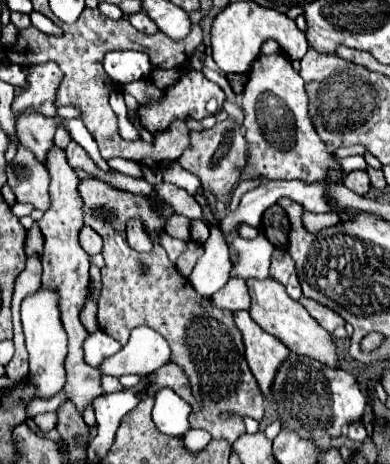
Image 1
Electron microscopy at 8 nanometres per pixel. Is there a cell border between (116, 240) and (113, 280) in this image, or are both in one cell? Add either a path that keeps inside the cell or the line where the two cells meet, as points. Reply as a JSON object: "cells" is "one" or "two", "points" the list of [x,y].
{"cells":"one","points":[[123,259]]}

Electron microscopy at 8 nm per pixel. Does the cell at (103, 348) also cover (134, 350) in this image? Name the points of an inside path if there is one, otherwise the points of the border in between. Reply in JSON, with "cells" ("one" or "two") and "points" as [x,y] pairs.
{"cells":"two","points":[[97,368],[106,358],[113,356],[114,354],[116,354],[116,352],[119,352],[123,347]]}

